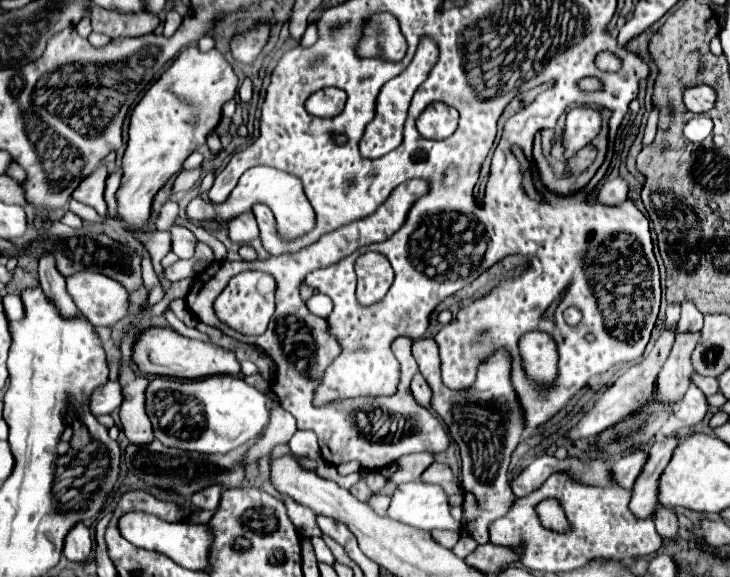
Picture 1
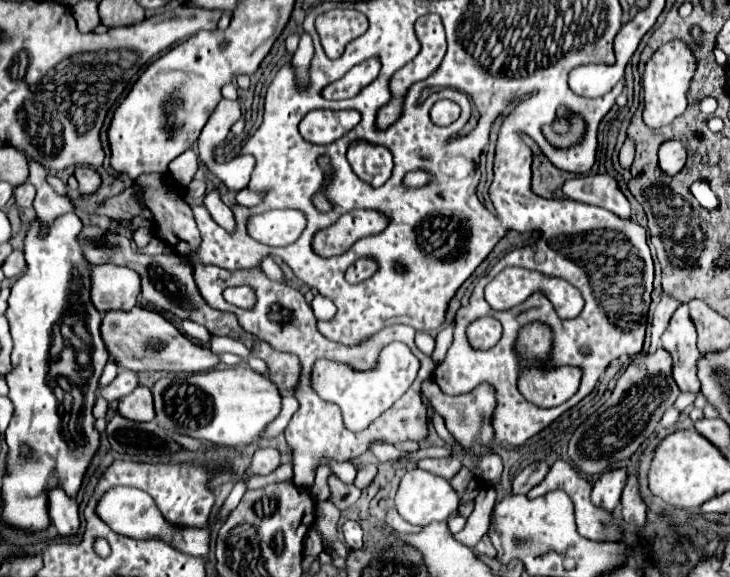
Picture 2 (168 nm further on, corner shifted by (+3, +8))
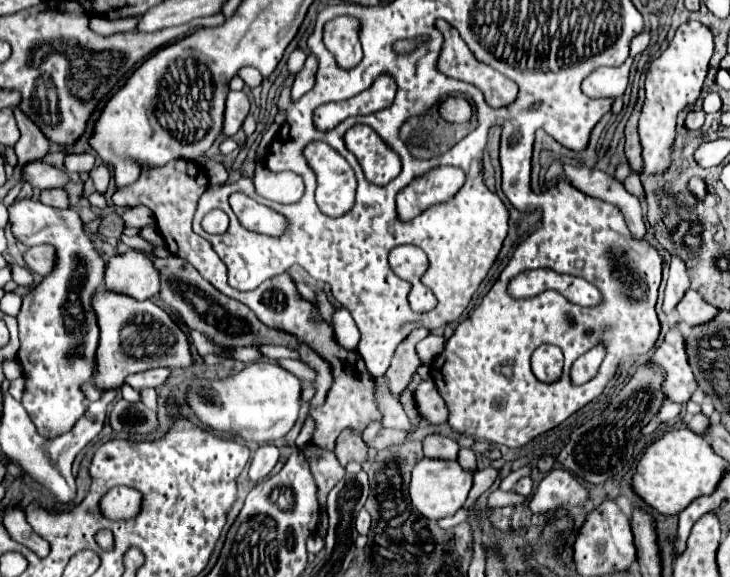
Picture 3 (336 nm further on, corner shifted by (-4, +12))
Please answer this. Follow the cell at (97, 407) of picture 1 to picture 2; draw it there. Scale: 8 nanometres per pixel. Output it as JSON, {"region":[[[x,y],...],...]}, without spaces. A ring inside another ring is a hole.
{"region":[[[120,370],[118,376],[100,392],[108,402],[114,402],[114,400],[120,400],[122,396],[130,394],[136,386],[138,386],[138,374],[136,372],[130,372],[130,370]]]}

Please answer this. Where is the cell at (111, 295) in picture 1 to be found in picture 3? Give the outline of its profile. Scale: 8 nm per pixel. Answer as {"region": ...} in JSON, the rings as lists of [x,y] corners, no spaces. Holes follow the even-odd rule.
{"region":[[[129,250],[127,254],[117,254],[107,262],[105,286],[111,292],[135,300],[149,300],[159,294],[159,272],[153,268],[145,252]]]}

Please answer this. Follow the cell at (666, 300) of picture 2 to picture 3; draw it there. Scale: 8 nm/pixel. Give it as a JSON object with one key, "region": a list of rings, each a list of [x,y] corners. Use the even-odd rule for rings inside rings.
{"region":[[[671,256],[669,264],[669,278],[665,286],[665,298],[663,298],[663,312],[669,314],[679,304],[681,296],[685,296],[689,288],[689,276],[685,272],[685,262],[679,256]]]}

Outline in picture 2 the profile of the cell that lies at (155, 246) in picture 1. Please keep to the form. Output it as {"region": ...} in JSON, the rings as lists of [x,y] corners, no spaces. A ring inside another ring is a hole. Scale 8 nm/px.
{"region":[[[212,336],[212,342],[210,342],[210,350],[214,352],[214,354],[222,354],[222,352],[230,352],[230,354],[236,354],[236,356],[240,356],[244,362],[250,358],[250,350],[244,346],[244,344],[240,344],[238,340],[232,340],[232,338],[224,338],[224,336]]]}

